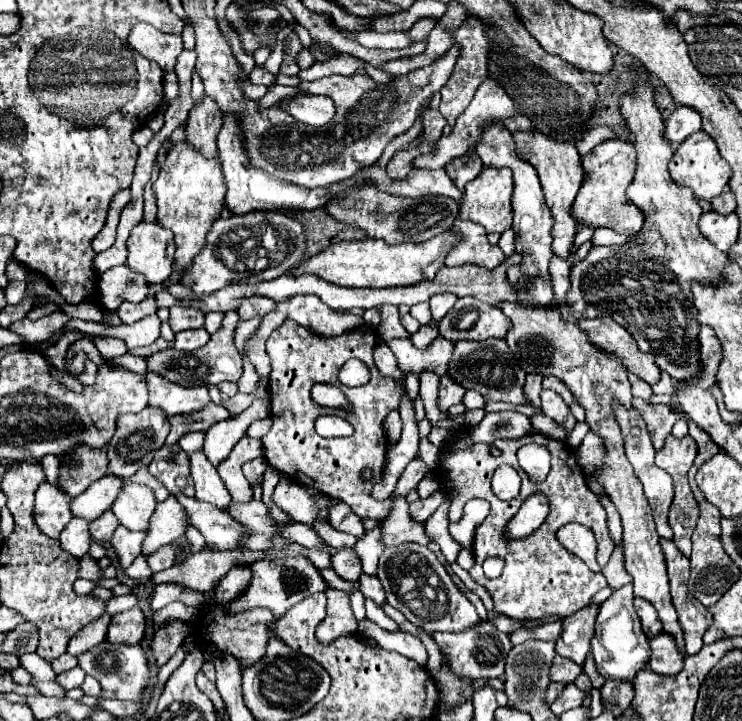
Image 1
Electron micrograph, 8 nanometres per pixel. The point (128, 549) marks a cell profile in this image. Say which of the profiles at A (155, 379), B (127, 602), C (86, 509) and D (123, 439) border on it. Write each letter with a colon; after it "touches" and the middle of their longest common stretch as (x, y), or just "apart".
A: apart
B: apart
C: apart
D: apart

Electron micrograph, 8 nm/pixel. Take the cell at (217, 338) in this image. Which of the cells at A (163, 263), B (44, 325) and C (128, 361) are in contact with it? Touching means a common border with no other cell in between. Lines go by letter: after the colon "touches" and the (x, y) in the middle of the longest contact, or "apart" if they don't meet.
A: apart
B: apart
C: touches (147, 363)

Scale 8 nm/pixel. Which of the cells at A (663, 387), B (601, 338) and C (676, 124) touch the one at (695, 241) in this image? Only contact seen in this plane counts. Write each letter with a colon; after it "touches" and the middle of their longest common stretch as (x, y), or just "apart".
A: touches (669, 375)
B: touches (629, 333)
C: touches (664, 137)

